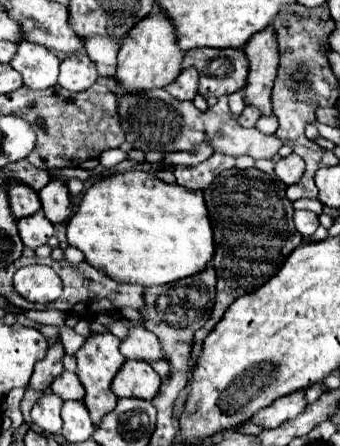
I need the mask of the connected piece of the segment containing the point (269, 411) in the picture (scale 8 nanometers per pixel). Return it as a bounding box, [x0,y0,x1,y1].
[248,391,306,429]

